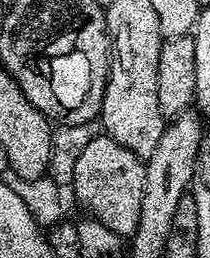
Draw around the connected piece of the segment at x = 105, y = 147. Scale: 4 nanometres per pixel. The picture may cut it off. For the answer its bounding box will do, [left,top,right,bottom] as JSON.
[72,135,146,238]

